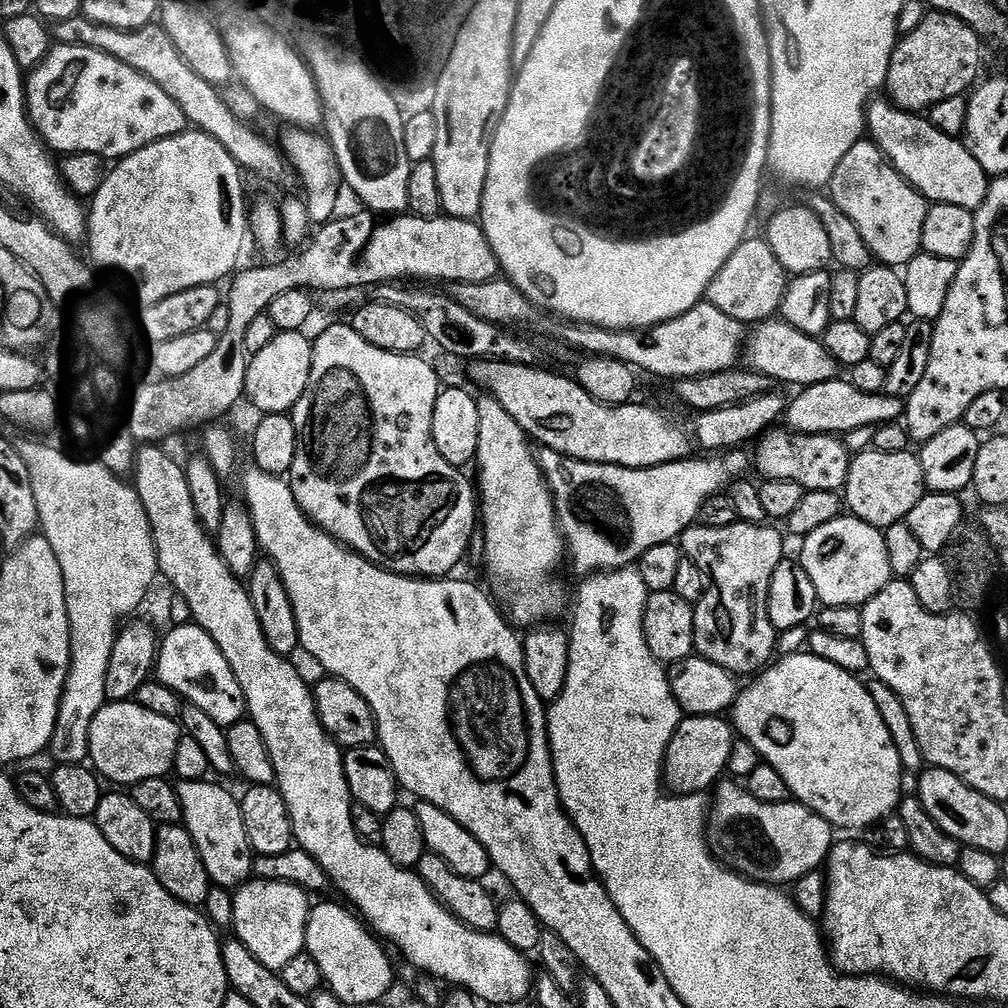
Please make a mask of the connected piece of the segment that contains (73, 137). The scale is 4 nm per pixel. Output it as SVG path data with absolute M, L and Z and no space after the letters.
M57 43L46 59L27 73L26 95L28 117L32 119L40 139L53 153L64 156L81 152L101 156L106 162L119 162L148 144L176 136L189 127L182 110L178 110L174 98L170 98L162 86L138 74L138 70L118 62L118 58L93 48L82 48L79 44Z

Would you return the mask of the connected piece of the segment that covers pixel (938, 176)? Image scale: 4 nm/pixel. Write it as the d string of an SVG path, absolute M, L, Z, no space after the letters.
M876 98L866 109L866 132L873 144L884 151L884 156L897 168L912 187L932 204L949 204L978 209L988 196L990 177L978 166L978 158L970 154L967 144L957 137L942 134L931 119L906 112L891 99Z

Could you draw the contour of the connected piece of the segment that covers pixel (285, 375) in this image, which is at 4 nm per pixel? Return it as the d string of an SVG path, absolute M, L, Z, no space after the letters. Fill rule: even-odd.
M277 331L274 342L261 352L255 353L249 362L246 374L246 396L260 414L288 414L302 398L306 386L310 382L312 369L313 341L304 337L303 331Z

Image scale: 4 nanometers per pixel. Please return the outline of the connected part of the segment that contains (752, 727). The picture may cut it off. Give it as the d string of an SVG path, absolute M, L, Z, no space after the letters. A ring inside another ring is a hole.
M807 650L796 652L793 656L782 656L775 662L769 663L768 667L751 681L753 684L749 688L745 687L736 697L736 703L730 712L730 720L739 739L750 742L750 746L754 746L754 750L758 750L761 761L774 766L774 770L778 770L778 774L782 774L782 778L786 778L786 786L790 786L793 797L799 803L807 804L827 824L832 825L833 829L860 828L859 830L866 830L872 824L877 824L882 818L893 815L900 806L902 799L900 791L904 788L906 773L900 761L898 750L894 746L894 738L890 738L890 730L886 730L886 722L882 722L882 714L878 714L878 706L874 706L874 698L870 698L867 687L863 683L859 684L856 681L859 679L853 673L838 670L838 666L833 666L830 662L812 655Z

